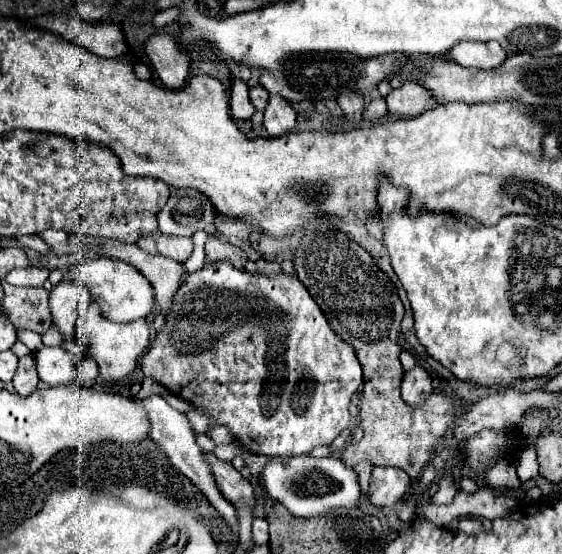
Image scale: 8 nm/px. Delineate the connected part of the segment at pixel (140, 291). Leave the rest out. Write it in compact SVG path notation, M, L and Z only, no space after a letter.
M97 258L97 260L79 262L77 268L73 268L71 272L79 282L83 282L91 290L93 302L99 304L99 308L109 320L131 322L131 320L141 320L153 314L155 290L151 288L151 282L143 278L143 274L135 270L131 264L115 260L115 258Z

